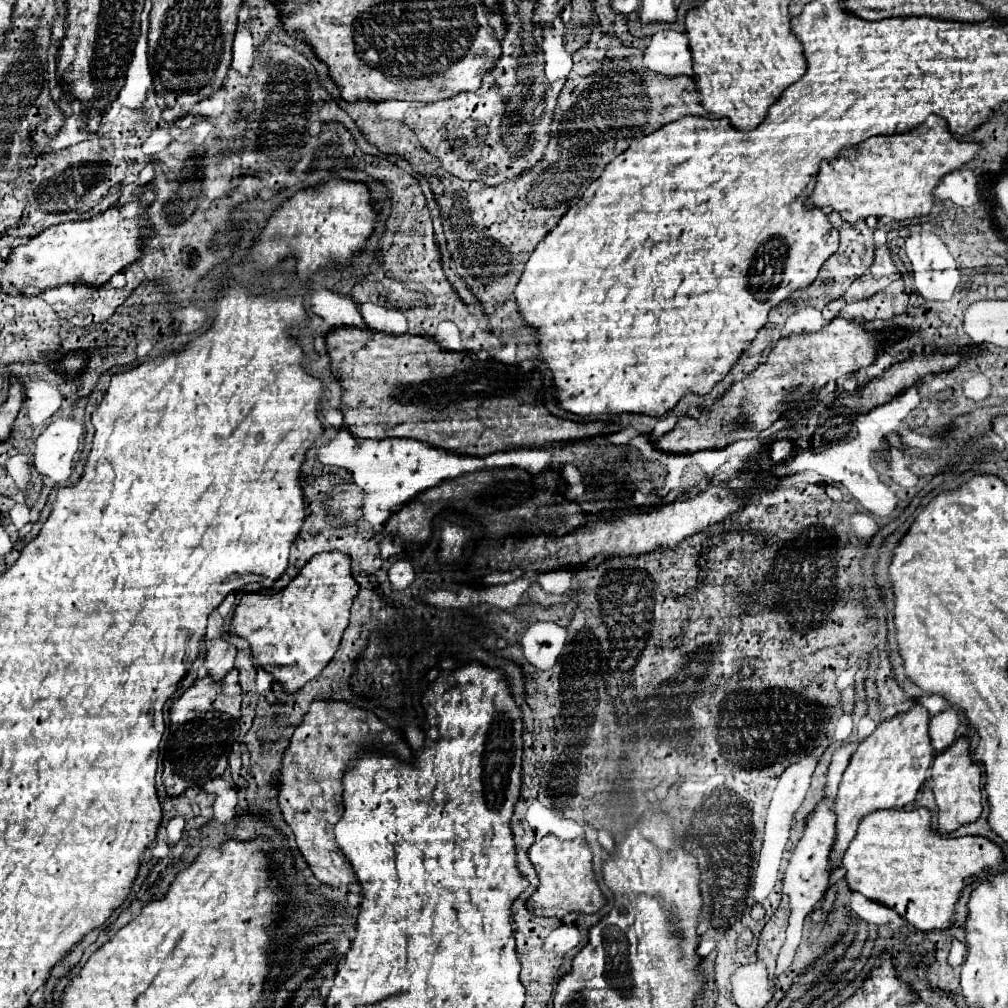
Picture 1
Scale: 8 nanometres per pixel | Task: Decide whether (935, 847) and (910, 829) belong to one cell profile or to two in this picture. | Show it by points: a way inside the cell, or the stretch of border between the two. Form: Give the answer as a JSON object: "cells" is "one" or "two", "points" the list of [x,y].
{"cells":"one","points":[[927,840]]}

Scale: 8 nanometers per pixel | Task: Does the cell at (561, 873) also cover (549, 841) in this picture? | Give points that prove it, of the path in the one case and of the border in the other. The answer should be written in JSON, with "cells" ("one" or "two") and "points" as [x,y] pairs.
{"cells":"one","points":[[552,861]]}

